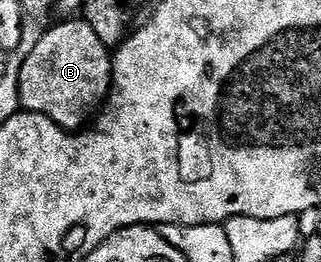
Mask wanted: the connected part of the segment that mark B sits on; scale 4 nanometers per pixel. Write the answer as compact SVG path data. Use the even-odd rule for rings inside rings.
M71 17L67 23L59 23L51 27L31 47L31 52L23 55L23 64L19 74L19 105L24 111L41 113L49 117L49 121L72 133L86 128L93 116L107 102L111 94L111 60L112 52L93 33L93 25L89 25L82 17Z

